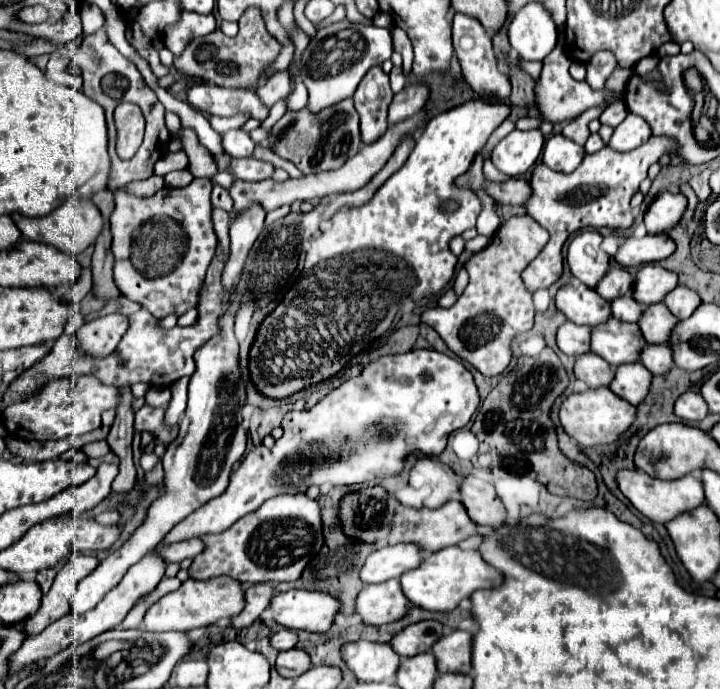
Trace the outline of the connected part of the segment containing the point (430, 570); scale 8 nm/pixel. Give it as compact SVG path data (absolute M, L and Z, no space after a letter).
M447 547L437 553L425 555L419 569L401 575L401 587L405 597L427 611L453 611L463 599L469 599L479 589L495 589L503 583L503 573L483 561L479 551L463 551L459 547Z

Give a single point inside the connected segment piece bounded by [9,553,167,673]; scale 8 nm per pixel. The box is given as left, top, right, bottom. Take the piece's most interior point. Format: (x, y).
(142, 578)

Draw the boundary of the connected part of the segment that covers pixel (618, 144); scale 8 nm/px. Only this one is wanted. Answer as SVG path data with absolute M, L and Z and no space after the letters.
M629 113L625 117L625 121L615 127L615 133L609 141L609 147L613 147L615 151L631 151L635 147L639 147L641 143L645 143L651 137L651 127L647 125L645 119L641 119L639 115Z

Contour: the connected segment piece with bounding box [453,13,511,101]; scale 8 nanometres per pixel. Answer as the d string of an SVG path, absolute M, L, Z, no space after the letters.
M455 13L455 17L453 17L453 47L455 47L455 55L459 57L463 77L475 93L489 95L489 97L501 99L501 101L505 101L509 97L509 93L511 93L509 77L505 73L501 73L501 69L497 65L497 57L493 53L491 37L487 35L487 31L483 29L483 25L477 19L463 15L463 13L461 15Z

